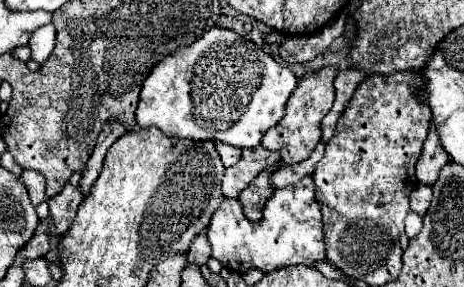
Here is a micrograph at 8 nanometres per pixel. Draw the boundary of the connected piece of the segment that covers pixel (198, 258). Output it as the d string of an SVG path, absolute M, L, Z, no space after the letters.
M202 232L200 236L196 236L196 240L190 246L188 252L188 262L196 262L196 264L206 264L210 260L210 244L206 238L206 232Z

